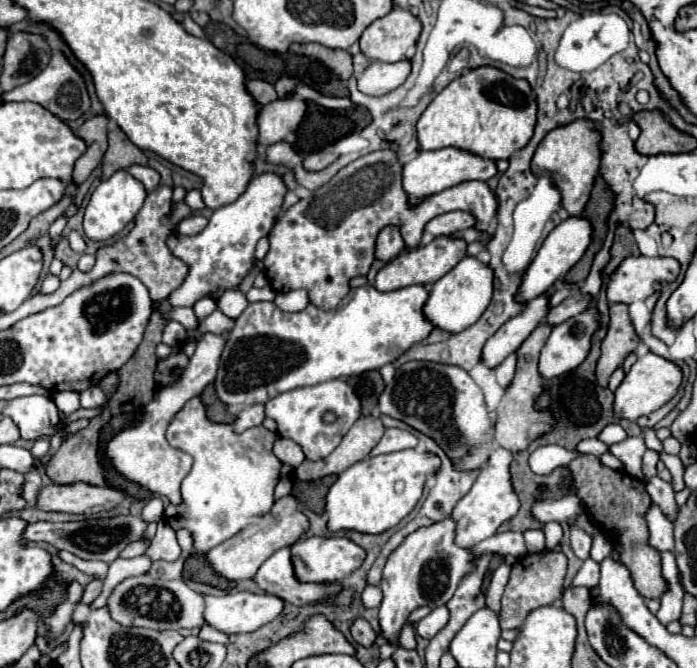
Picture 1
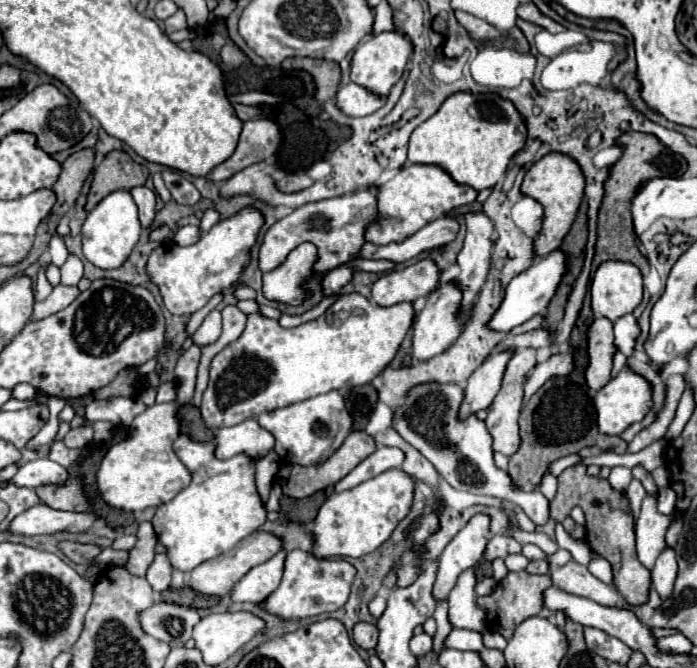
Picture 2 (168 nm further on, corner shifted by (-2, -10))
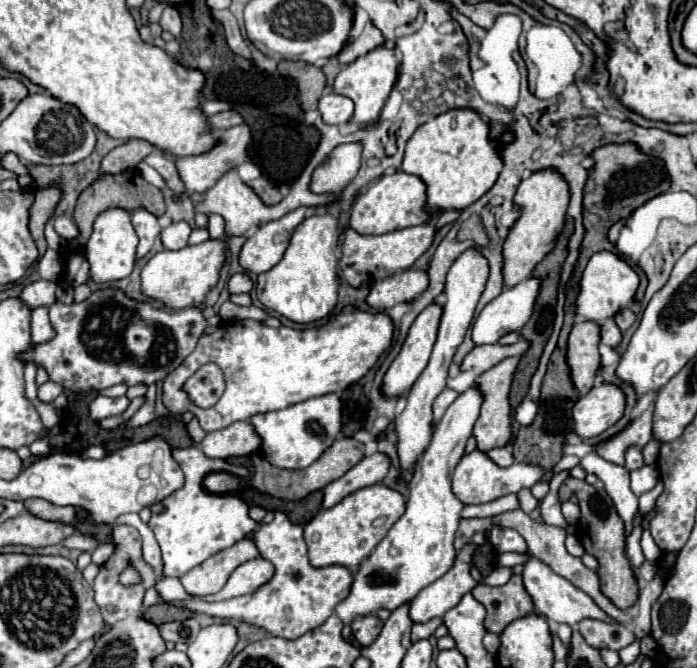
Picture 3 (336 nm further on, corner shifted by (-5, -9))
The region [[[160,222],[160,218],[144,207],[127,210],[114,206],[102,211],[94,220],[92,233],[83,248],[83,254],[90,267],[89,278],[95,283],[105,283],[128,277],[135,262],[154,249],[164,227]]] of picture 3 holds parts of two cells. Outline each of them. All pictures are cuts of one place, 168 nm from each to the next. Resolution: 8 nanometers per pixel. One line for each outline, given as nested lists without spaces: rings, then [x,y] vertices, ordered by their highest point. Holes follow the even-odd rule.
[[[110,207],[102,211],[93,223],[93,230],[83,248],[89,263],[89,278],[95,283],[105,283],[124,279],[132,273],[137,261],[139,238],[131,220],[131,210],[123,207]]]
[[[144,207],[131,210],[131,220],[139,238],[137,248],[137,260],[139,260],[154,249],[155,242],[161,236],[164,225],[160,224],[162,222],[160,218]]]

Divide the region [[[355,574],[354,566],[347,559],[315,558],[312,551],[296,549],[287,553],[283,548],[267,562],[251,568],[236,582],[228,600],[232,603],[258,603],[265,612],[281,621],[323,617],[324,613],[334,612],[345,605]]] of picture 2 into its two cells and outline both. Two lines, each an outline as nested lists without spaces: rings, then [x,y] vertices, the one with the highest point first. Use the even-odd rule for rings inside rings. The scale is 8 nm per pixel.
[[[283,548],[275,556],[251,568],[236,582],[229,595],[229,602],[260,603],[279,586],[284,572],[284,561],[288,553]]]
[[[291,550],[284,561],[283,577],[279,586],[259,606],[281,621],[301,621],[310,617],[323,617],[324,613],[342,608],[354,582],[356,570],[347,559],[315,558],[312,551]]]

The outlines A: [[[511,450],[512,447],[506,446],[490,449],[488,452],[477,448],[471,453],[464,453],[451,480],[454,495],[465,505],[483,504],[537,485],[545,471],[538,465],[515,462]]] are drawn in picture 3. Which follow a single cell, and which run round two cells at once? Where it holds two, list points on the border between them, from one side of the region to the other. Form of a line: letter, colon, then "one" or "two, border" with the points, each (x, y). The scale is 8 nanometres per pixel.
A: two, border (485, 454), (502, 467), (514, 463)

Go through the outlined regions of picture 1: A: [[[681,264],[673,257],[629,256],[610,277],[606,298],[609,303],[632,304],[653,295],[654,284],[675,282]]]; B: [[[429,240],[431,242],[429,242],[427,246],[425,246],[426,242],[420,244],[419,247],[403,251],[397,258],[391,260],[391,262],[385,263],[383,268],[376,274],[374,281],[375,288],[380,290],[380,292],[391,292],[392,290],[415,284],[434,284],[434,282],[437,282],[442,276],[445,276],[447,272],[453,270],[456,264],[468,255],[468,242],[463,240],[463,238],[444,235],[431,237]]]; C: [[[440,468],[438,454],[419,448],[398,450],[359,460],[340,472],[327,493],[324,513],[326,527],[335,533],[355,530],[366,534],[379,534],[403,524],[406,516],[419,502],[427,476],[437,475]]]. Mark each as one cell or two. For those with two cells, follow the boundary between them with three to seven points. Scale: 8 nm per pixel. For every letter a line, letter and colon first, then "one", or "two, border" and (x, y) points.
A: one
B: one
C: one

